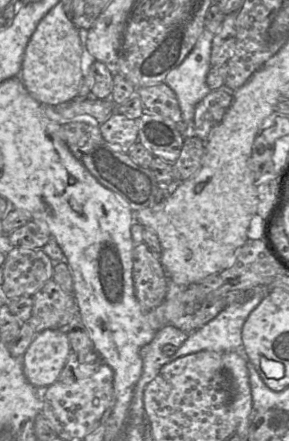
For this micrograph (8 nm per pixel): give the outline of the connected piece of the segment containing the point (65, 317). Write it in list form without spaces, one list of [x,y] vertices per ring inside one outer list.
[[[50,279],[33,296],[33,307],[29,318],[35,335],[46,329],[64,330],[77,312],[73,294],[65,292]]]

